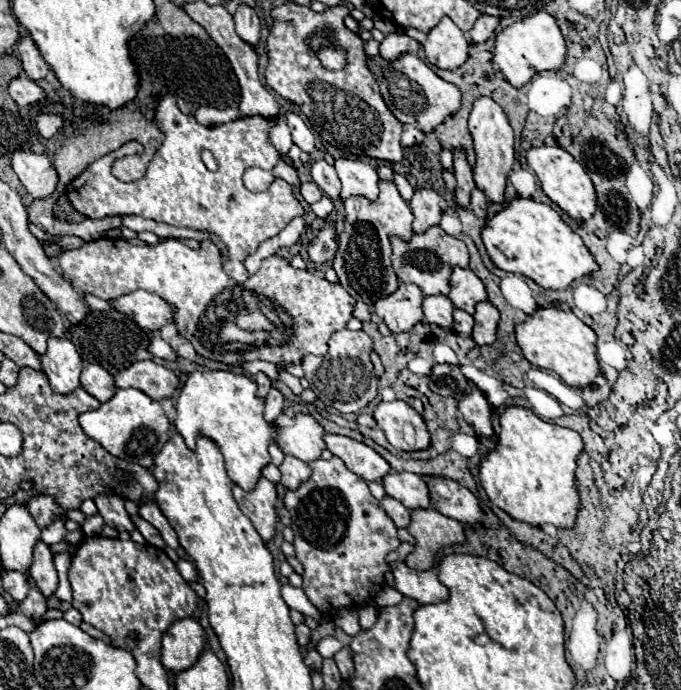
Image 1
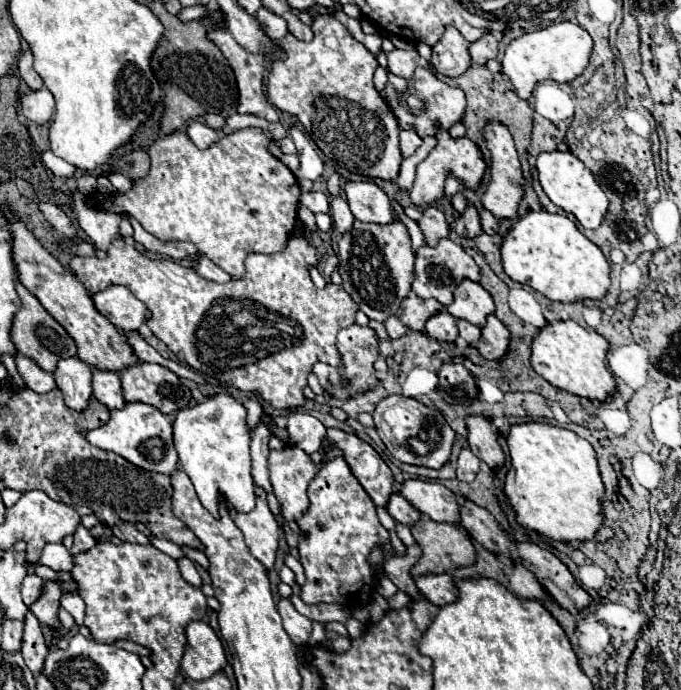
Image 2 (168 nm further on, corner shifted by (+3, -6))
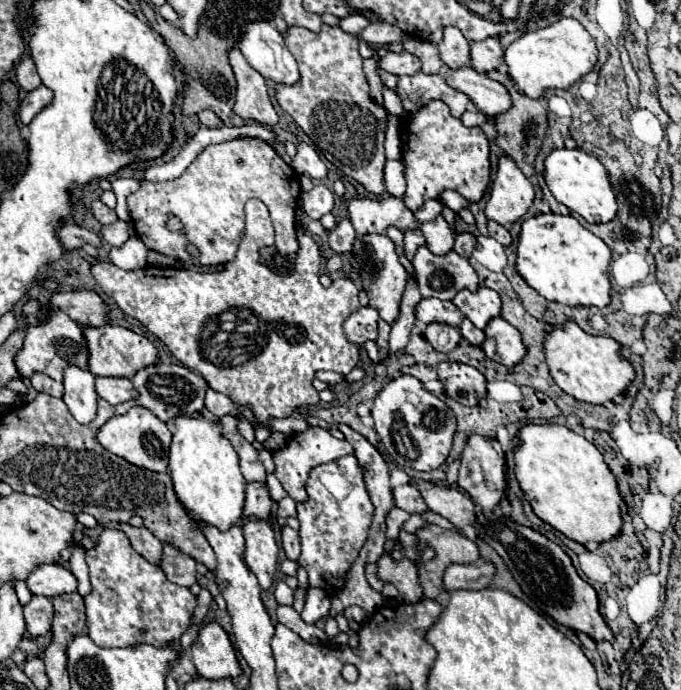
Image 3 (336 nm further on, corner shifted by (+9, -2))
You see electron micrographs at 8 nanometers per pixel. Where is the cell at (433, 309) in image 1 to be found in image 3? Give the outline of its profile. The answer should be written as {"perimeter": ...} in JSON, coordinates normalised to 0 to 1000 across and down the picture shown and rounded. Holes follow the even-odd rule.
{"perimeter":[[[630,468],[621,486],[636,500],[636,506],[648,509],[648,512],[665,509],[674,500],[674,494],[677,494],[674,477],[651,471],[651,468]]]}

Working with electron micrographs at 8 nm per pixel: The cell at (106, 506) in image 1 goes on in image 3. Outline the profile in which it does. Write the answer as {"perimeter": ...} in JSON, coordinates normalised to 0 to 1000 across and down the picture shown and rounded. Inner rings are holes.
{"perimeter":[[[178,758],[178,770],[184,770],[184,775],[189,778],[195,796],[210,804],[219,816],[225,819],[233,819],[236,816],[236,804],[239,804],[239,790],[236,784],[222,772],[216,770],[213,764],[192,764],[189,758]]]}

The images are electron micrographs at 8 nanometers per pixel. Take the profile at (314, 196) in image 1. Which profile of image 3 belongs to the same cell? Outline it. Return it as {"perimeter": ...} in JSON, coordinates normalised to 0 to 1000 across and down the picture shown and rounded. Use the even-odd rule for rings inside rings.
{"perimeter":[[[468,265],[468,268],[463,268],[457,277],[445,280],[445,283],[442,283],[442,291],[445,291],[448,309],[451,309],[457,317],[471,317],[474,312],[486,309],[489,300],[492,300],[489,277],[486,277],[483,271],[477,271],[474,265]]]}

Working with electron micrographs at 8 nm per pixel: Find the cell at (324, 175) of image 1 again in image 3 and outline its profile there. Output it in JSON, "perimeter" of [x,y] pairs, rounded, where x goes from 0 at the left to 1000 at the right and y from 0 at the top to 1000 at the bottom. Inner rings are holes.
{"perimeter":[[[501,317],[489,335],[483,335],[483,355],[492,367],[515,367],[521,352],[521,332],[510,317]]]}

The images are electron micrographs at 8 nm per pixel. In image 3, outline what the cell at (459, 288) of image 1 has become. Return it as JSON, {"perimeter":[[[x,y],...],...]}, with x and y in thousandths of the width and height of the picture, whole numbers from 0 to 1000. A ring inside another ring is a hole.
{"perimeter":[[[703,416],[700,425],[692,422],[674,422],[665,439],[683,454],[686,462],[703,477],[712,477],[712,471],[736,457],[736,430],[718,416]]]}

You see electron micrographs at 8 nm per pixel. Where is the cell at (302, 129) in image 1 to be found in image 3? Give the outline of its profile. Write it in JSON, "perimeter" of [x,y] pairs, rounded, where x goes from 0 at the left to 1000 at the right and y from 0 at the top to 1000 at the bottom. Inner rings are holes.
{"perimeter":[[[439,207],[436,210],[436,225],[430,230],[430,245],[439,254],[454,254],[457,259],[477,259],[480,257],[480,242],[477,236],[468,230],[465,219],[457,210]]]}

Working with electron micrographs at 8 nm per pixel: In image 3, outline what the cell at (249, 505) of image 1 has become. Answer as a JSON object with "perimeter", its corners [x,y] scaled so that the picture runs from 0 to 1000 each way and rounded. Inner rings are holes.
{"perimeter":[[[386,755],[386,761],[369,761],[369,767],[357,767],[357,772],[363,781],[360,816],[377,836],[383,857],[395,857],[404,845],[410,801],[401,767]]]}

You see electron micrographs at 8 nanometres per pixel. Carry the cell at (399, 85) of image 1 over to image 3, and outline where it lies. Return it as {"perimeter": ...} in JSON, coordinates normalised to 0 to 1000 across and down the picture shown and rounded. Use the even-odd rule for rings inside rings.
{"perimeter":[[[621,103],[604,112],[586,112],[583,138],[589,141],[595,158],[592,167],[609,164],[633,143],[648,143],[651,149],[656,149],[665,170],[677,170],[689,149],[689,141],[683,135],[662,129],[645,109],[624,109]]]}

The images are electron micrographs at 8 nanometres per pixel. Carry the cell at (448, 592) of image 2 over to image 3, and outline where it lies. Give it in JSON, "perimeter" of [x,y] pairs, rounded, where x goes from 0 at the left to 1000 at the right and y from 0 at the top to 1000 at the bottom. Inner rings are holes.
{"perimeter":[[[706,813],[700,819],[659,819],[651,842],[656,857],[668,854],[712,854],[727,833],[727,819],[721,813]]]}

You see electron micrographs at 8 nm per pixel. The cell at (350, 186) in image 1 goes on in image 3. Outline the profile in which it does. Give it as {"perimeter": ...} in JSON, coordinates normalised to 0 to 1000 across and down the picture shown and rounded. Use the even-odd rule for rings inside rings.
{"perimeter":[[[586,286],[515,288],[512,314],[527,341],[565,338],[568,326],[580,326],[592,335],[615,329],[606,306],[601,306]]]}

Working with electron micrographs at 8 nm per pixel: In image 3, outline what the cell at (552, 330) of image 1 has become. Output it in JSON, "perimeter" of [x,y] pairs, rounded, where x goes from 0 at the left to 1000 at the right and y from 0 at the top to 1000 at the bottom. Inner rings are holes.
{"perimeter":[[[833,465],[806,483],[800,494],[803,529],[815,555],[847,581],[888,587],[912,572],[932,549],[930,529],[912,514],[912,500],[888,486],[865,486],[844,465]]]}

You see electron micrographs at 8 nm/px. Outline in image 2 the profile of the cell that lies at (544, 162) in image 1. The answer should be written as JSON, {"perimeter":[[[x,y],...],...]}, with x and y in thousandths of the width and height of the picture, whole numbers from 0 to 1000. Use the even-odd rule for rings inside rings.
{"perimeter":[[[809,219],[809,222],[794,222],[789,228],[789,248],[791,248],[791,265],[803,286],[824,300],[830,309],[844,312],[844,317],[859,329],[859,332],[877,332],[891,309],[891,286],[885,274],[877,268],[874,257],[865,251],[865,245],[841,228],[836,219]]]}

